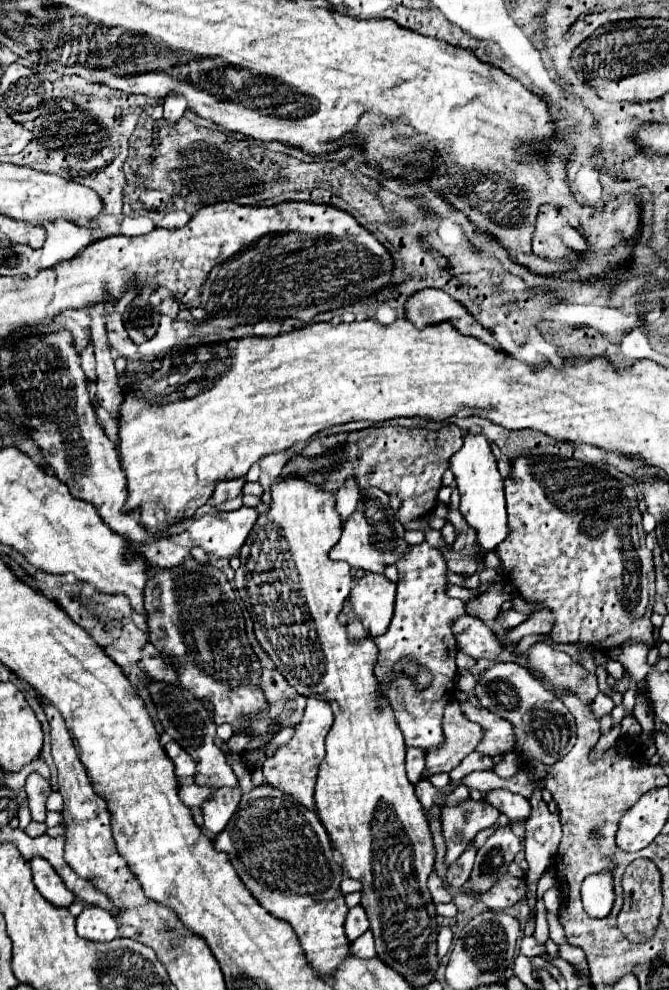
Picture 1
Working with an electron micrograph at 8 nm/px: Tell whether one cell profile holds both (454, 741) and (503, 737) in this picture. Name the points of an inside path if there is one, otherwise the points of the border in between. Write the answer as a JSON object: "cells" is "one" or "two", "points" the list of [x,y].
{"cells":"two","points":[[460,703],[461,711],[465,714],[465,717],[482,727],[481,742],[477,745],[476,750]]}

